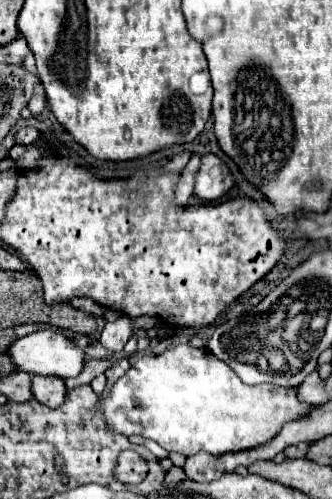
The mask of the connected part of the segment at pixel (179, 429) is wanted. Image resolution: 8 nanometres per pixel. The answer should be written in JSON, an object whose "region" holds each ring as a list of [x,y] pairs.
{"region":[[[189,344],[169,346],[157,356],[139,358],[139,362],[135,362],[127,370],[127,374],[113,384],[107,398],[99,396],[99,404],[105,412],[107,426],[113,432],[151,438],[167,452],[181,452],[185,456],[197,452],[221,456],[229,452],[257,448],[265,442],[271,442],[281,432],[281,426],[285,422],[293,422],[293,418],[301,418],[301,414],[309,414],[309,410],[313,410],[311,404],[297,400],[295,388],[285,388],[277,384],[243,384],[241,378],[237,378],[237,374],[233,374],[233,370],[225,362],[209,354],[207,348],[193,348]]]}

